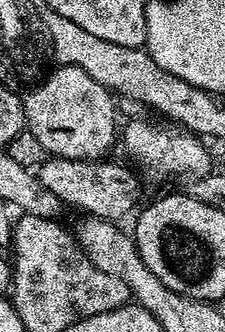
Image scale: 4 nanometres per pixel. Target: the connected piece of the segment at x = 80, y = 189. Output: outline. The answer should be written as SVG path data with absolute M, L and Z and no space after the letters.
M61 156L50 158L40 165L38 178L50 194L54 194L69 209L81 208L89 217L120 222L124 215L141 203L140 180L124 164L115 164L112 158L99 160L71 160Z

